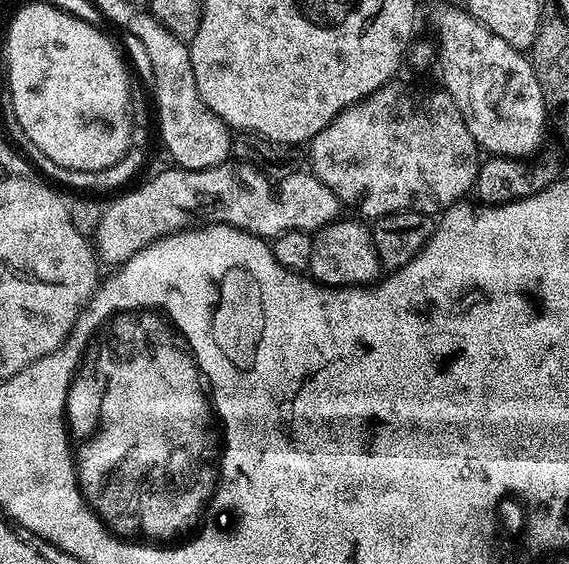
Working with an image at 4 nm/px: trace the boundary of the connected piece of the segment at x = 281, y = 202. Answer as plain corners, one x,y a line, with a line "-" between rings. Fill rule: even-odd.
234,160
206,169
176,167
142,182
138,189
122,192
114,205
106,204
101,214
95,249
100,260
110,261
113,267
120,266
148,245
196,225
230,225
262,239
272,239
287,231
312,235
338,220
337,212
343,209
335,191
312,172
298,171
274,184
255,167

